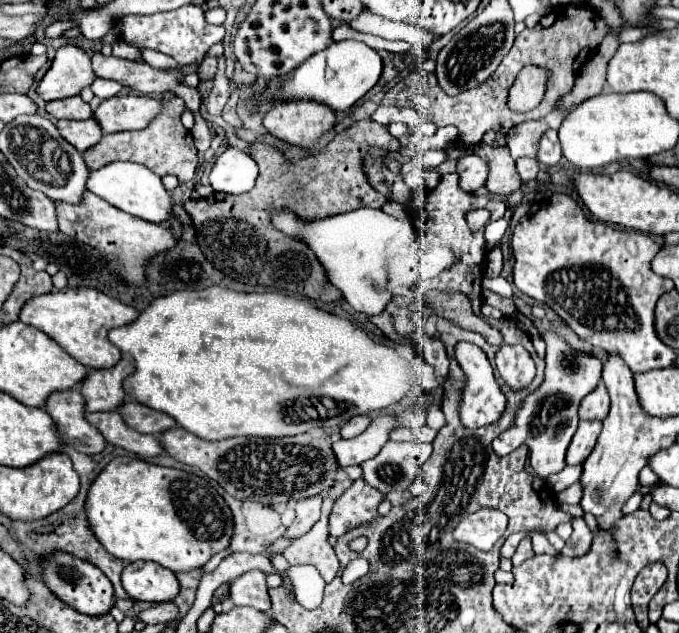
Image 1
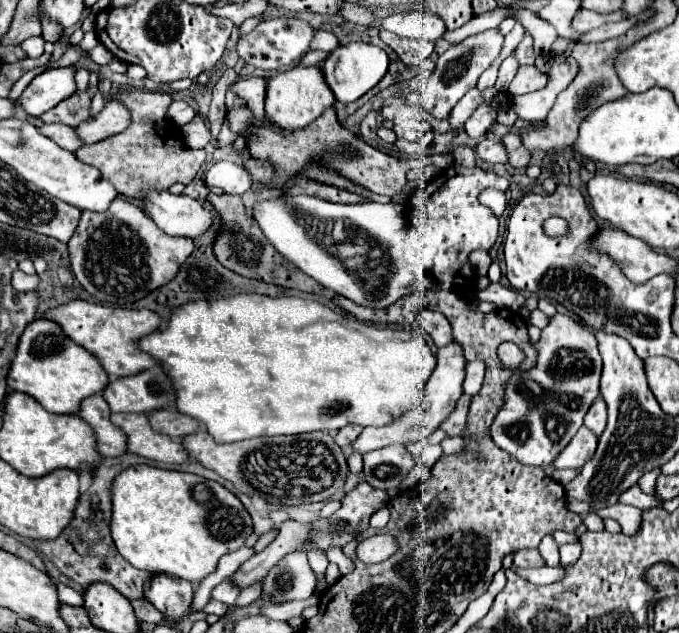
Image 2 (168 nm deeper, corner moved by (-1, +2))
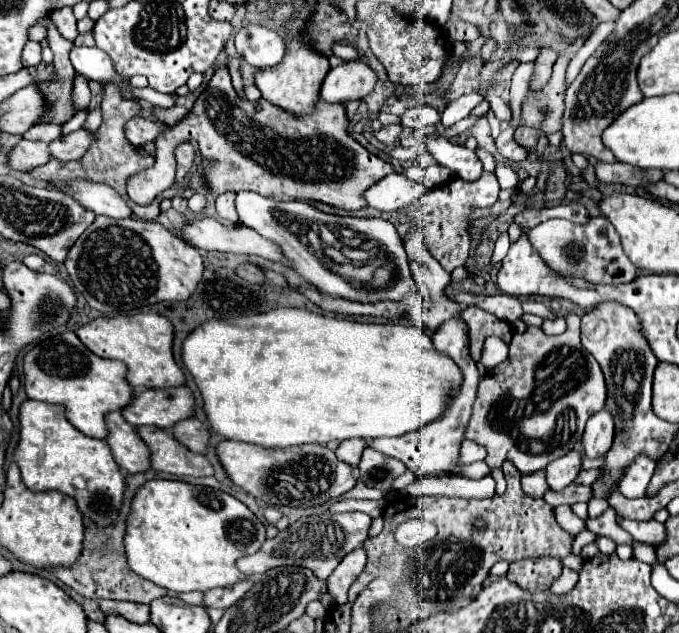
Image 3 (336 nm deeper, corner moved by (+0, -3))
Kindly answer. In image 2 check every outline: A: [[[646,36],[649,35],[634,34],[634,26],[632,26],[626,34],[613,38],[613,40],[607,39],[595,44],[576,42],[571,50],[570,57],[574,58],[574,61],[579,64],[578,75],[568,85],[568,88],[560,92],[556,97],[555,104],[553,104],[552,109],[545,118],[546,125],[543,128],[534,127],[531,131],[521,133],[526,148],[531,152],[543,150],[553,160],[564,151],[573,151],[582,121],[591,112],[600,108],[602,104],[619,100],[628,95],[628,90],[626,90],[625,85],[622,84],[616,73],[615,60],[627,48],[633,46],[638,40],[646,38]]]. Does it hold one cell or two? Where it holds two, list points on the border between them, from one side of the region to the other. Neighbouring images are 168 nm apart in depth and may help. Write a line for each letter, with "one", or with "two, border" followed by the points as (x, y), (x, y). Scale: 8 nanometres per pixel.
A: one

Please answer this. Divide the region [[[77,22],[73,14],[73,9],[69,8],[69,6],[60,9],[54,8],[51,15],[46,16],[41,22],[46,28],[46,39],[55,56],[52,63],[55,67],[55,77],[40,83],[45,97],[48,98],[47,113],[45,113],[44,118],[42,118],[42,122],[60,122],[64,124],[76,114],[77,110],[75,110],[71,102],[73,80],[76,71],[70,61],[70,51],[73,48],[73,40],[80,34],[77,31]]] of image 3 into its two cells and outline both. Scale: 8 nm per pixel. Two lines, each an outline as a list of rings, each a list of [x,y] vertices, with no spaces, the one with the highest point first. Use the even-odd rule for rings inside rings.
[[[66,6],[65,8],[60,8],[52,10],[51,12],[53,24],[57,27],[61,36],[71,42],[79,36],[77,31],[77,19],[74,17],[73,9]]]
[[[51,15],[46,16],[41,23],[46,28],[46,39],[55,56],[52,63],[55,67],[55,77],[40,83],[45,97],[48,98],[47,113],[42,118],[42,122],[60,122],[64,124],[77,111],[71,102],[73,80],[76,75],[75,68],[70,61],[73,42],[61,36],[57,27],[53,24]]]

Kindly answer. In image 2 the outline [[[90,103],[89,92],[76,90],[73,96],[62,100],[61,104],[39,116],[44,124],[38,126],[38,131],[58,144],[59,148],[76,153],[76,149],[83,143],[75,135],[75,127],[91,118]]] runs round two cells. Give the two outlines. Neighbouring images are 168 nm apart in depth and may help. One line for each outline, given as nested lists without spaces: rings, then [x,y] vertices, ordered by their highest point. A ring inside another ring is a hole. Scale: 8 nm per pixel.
[[[76,90],[73,96],[62,100],[61,104],[44,112],[39,118],[44,124],[65,124],[66,127],[76,127],[91,118],[91,96],[87,91]]]
[[[57,123],[42,124],[38,126],[38,131],[67,152],[76,153],[76,149],[83,145],[75,135],[75,127],[66,127],[65,124]]]

